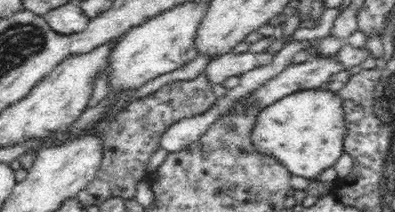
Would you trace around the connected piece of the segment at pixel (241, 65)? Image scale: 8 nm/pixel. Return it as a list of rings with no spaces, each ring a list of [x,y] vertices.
[[[239,53],[234,55],[219,56],[218,59],[213,59],[209,62],[204,74],[212,81],[212,84],[223,84],[226,79],[233,76],[241,77],[243,73],[251,69],[268,65],[273,62],[276,55],[271,53]]]

